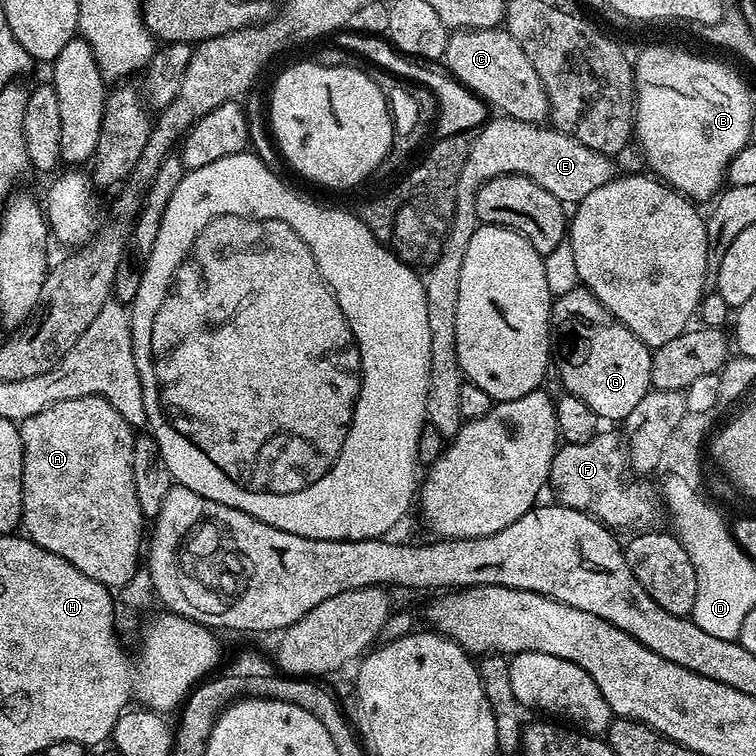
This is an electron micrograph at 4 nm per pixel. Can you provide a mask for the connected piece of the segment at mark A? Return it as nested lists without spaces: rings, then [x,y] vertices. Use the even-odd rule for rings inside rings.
[[[87,396],[86,398],[70,398],[66,402],[54,402],[54,406],[46,406],[38,414],[30,418],[19,421],[20,437],[22,438],[22,514],[20,522],[23,531],[29,540],[32,540],[42,550],[50,554],[58,554],[58,558],[66,558],[70,566],[77,568],[86,578],[94,578],[94,582],[104,585],[109,590],[119,590],[124,585],[132,581],[132,576],[138,570],[136,559],[141,559],[142,544],[140,548],[140,539],[146,536],[146,517],[140,503],[138,494],[134,490],[134,470],[132,469],[132,444],[134,439],[134,429],[132,425],[126,423],[122,414],[110,402],[106,402],[101,396]]]

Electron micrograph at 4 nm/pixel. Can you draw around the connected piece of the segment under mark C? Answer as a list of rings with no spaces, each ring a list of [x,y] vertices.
[[[503,27],[461,28],[453,31],[448,37],[442,64],[497,113],[530,124],[549,119],[548,95],[538,78],[538,70],[530,66],[530,58],[526,58],[520,43]]]

